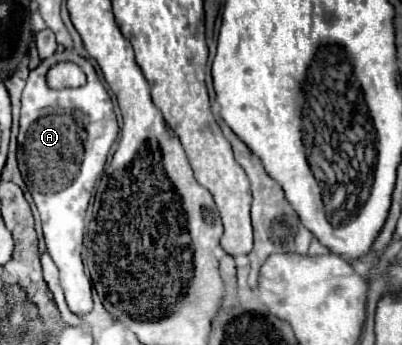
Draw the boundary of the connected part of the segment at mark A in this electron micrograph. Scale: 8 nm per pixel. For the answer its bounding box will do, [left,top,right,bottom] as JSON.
[18,51,118,315]

